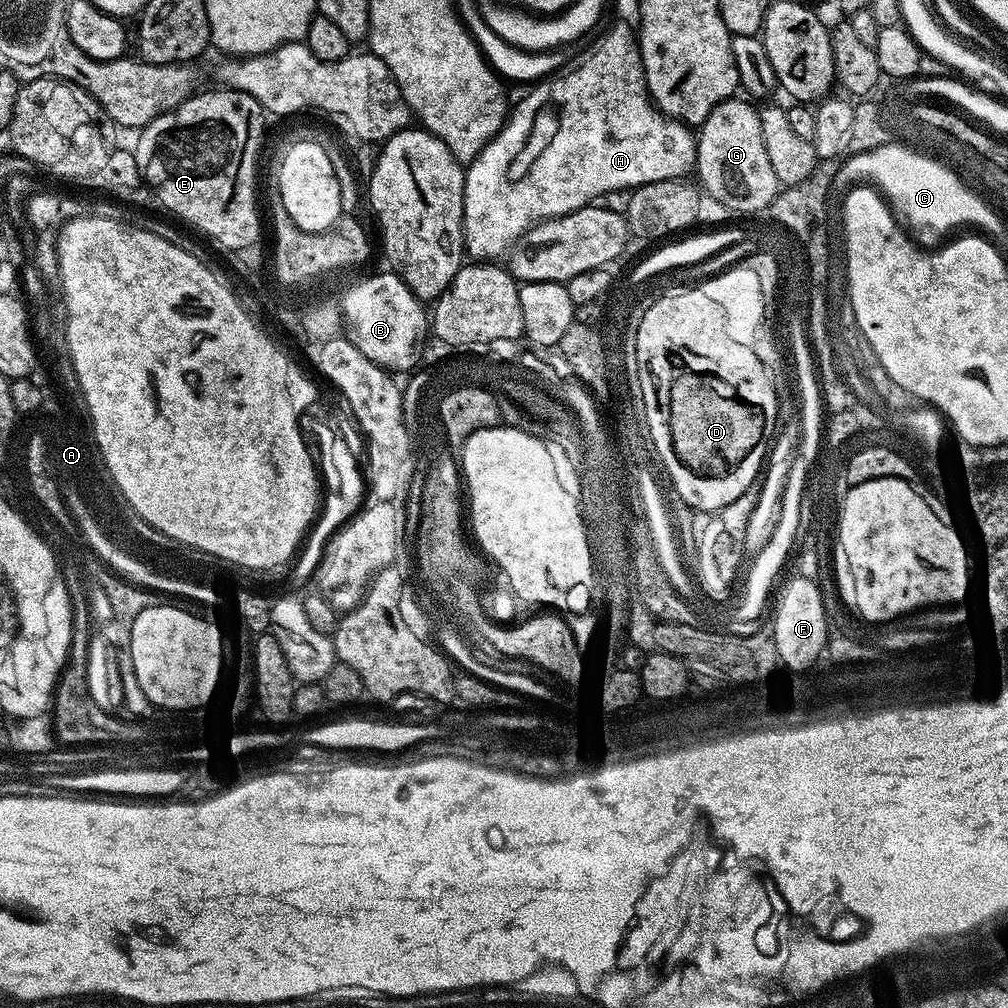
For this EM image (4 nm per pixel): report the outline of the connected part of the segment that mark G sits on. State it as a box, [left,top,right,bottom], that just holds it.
[695,98,782,212]

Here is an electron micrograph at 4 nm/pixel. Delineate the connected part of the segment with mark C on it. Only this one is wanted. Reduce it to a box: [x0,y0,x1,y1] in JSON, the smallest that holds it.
[837,142,1002,238]

